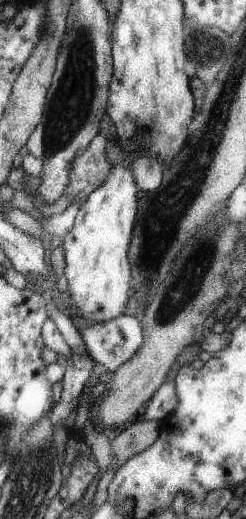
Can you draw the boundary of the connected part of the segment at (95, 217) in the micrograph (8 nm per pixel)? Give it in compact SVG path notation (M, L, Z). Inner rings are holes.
M123 161L111 166L105 183L99 185L81 203L75 217L73 228L61 239L66 255L65 276L68 281L68 291L75 311L93 323L105 323L117 319L127 311L127 297L129 297L129 279L131 279L130 245L131 231L134 231L137 215L137 183L133 177L131 165Z

